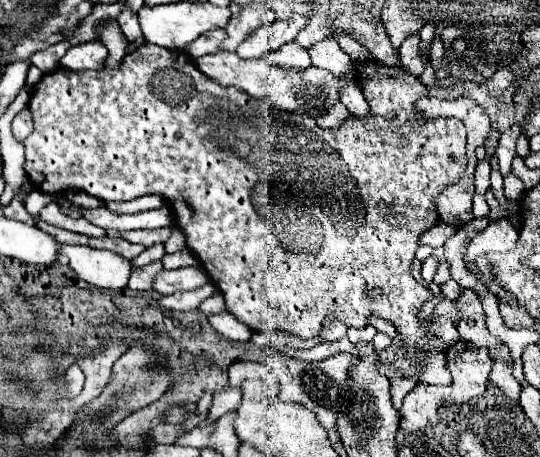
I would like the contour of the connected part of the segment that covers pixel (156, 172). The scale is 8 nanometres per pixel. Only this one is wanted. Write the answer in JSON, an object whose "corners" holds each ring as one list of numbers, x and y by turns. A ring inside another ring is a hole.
{"corners":[[145,42,141,48,137,48,133,54,127,54,125,60,121,62,121,68,105,68,105,70,79,70,71,72,65,68,57,68,53,72,43,74,43,78,33,86,31,90,31,100,29,100,29,112,33,118,33,132,25,138,25,174,29,182,47,194,61,194,67,190,83,190,95,198,101,198,105,202,109,200,133,200,143,194,161,194,165,200,171,204,177,226,185,232,187,236,187,246,195,252,195,256,201,260,201,266,207,270,211,276,211,282,219,288,219,292,225,298,225,308,249,326,251,330,261,330,261,332,287,332,287,334,297,334,297,336,317,336,321,322,325,316,333,314,337,320,341,320,347,326,365,326,369,314,379,314,381,318,387,318,393,322,397,332,401,334,401,340,405,344,413,346,413,356,415,362,423,360,423,354,429,358,429,340,427,340,427,330,421,320,417,320,417,312,425,300,431,298,431,292,425,288,428,283,421,276,422,263,417,259,413,260,417,242,419,238,438,220,438,213,434,205,434,197,439,192,439,188,447,188,449,184,457,182,467,166,467,156,465,156,465,126,461,120,455,118,439,118,431,122,415,122,415,118,421,114,415,104,417,100,429,96,431,88,443,88,449,90,453,88,453,78,447,76,443,80,435,80,431,86,425,86,419,76,413,76,401,66,383,66,371,58,366,63,353,66,355,80,369,104,369,116,367,118,357,118,349,116,345,122,337,128,319,128,311,116,303,114,293,114,285,110,277,110,273,106,273,176,261,174,261,170,249,170,241,158,233,158,233,154,227,154,225,150,235,150,241,152,241,132,215,132,215,110,221,106,219,112,219,128,229,122,241,122,241,114,249,114,253,106,249,106,249,96,241,92,241,98,233,94,233,88,225,88,213,78,205,76,201,70,197,70,193,58,189,54,179,52,179,50,167,50,161,46,155,46,151,42],[381,90,387,90,387,96,381,96],[393,122,403,122,401,126,395,128],[367,288,381,288,383,294,379,300,371,300,367,296]]}

